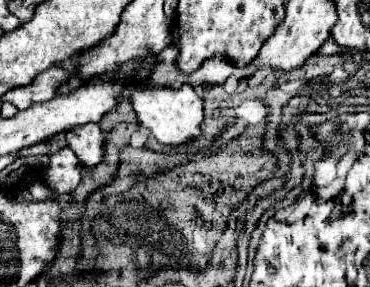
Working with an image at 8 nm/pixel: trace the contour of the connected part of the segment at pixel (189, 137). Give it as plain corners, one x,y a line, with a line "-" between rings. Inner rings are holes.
135,84
129,86
127,98
131,100
131,106
137,114
137,120
141,126
151,130
151,134
165,146
181,146
187,142
193,142
201,136
201,124
205,120
203,112
203,100
191,86
183,86
179,90
171,88
157,88
157,90
137,90

